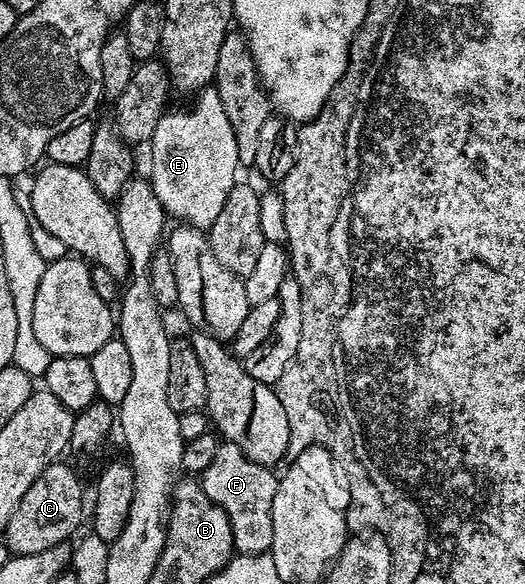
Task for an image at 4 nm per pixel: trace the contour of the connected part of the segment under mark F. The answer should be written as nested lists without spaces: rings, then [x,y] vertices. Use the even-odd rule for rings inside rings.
[[[226,441],[219,444],[216,451],[216,459],[200,474],[200,484],[204,495],[212,499],[212,503],[219,505],[228,515],[230,526],[232,527],[232,539],[234,548],[239,554],[254,557],[257,553],[269,553],[272,547],[272,499],[276,499],[278,490],[278,477],[275,470],[269,465],[261,465],[255,461],[250,461],[242,448],[236,443]]]

